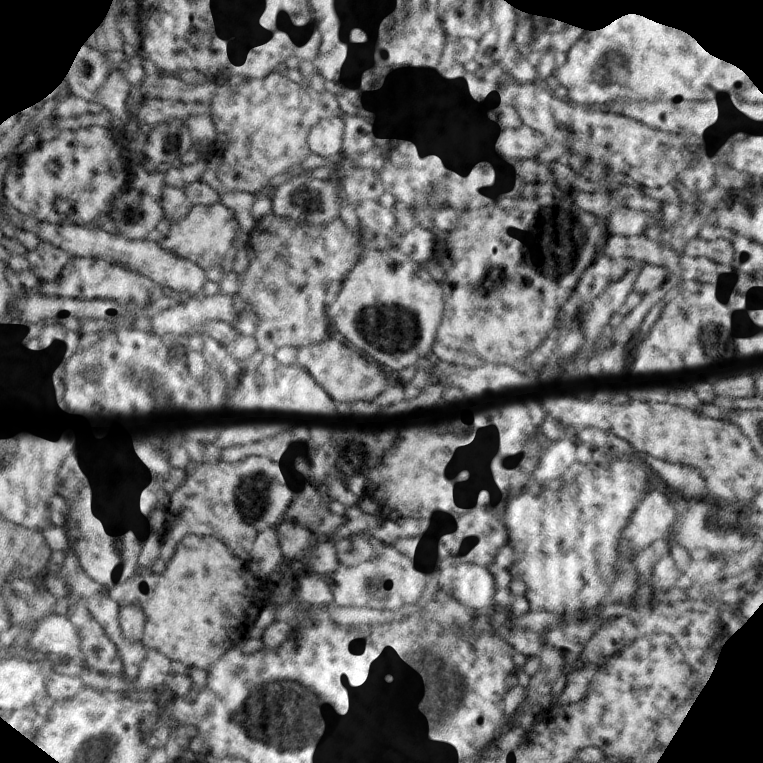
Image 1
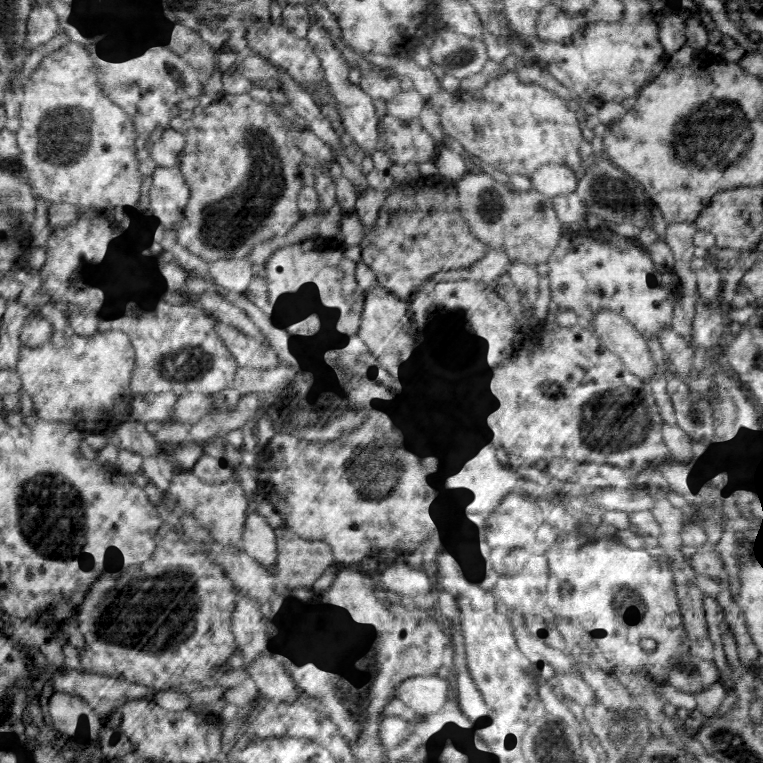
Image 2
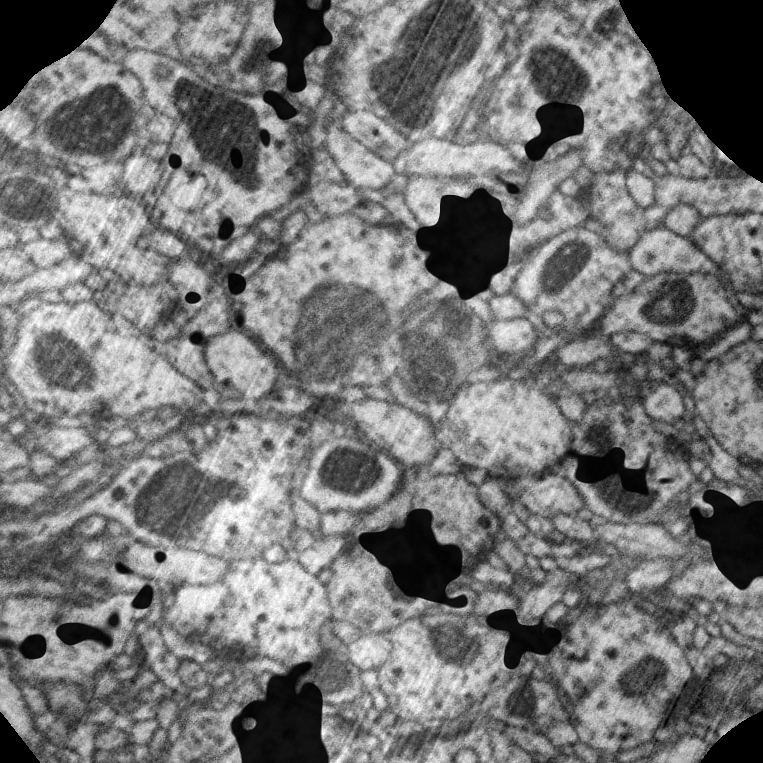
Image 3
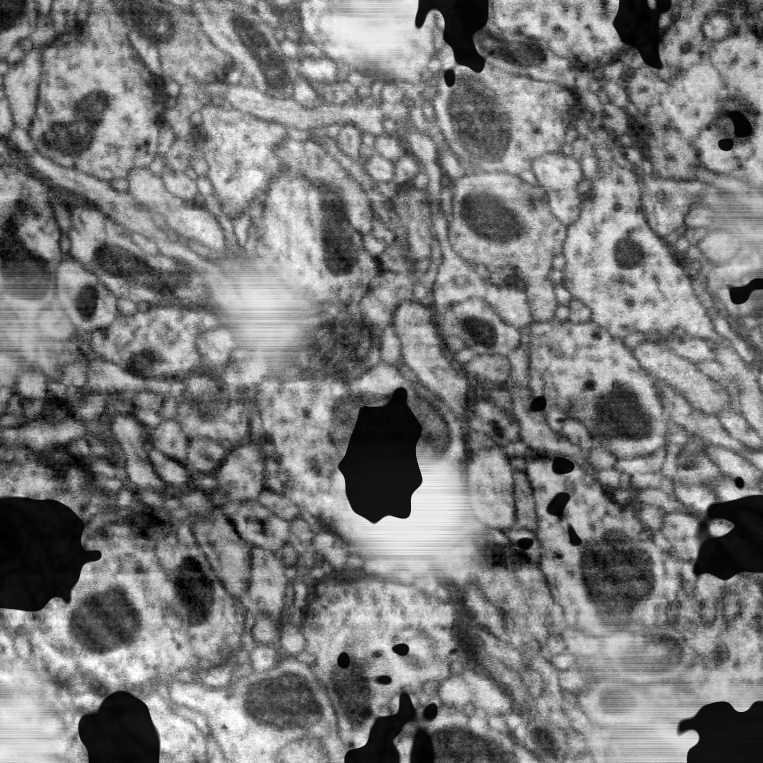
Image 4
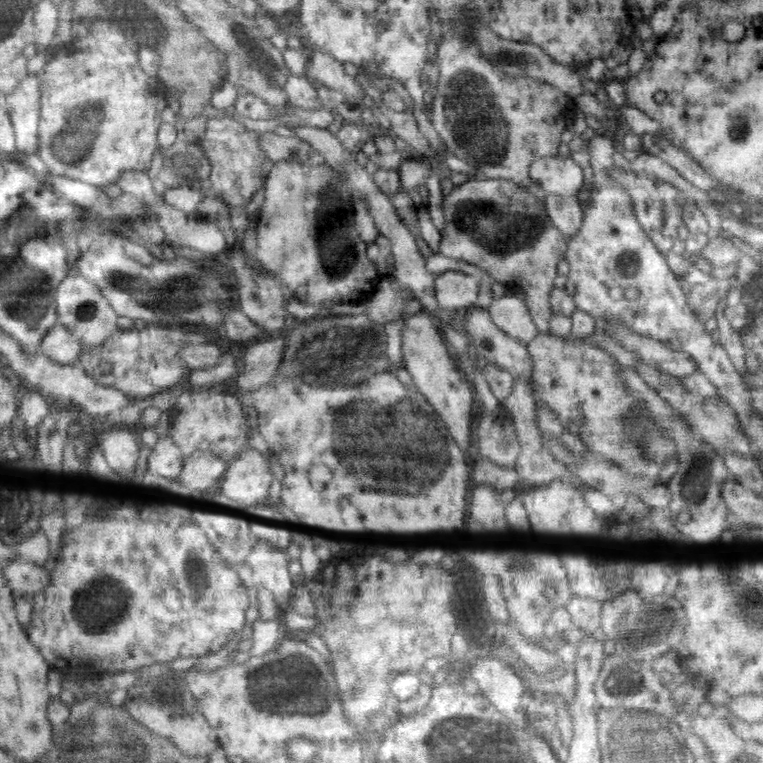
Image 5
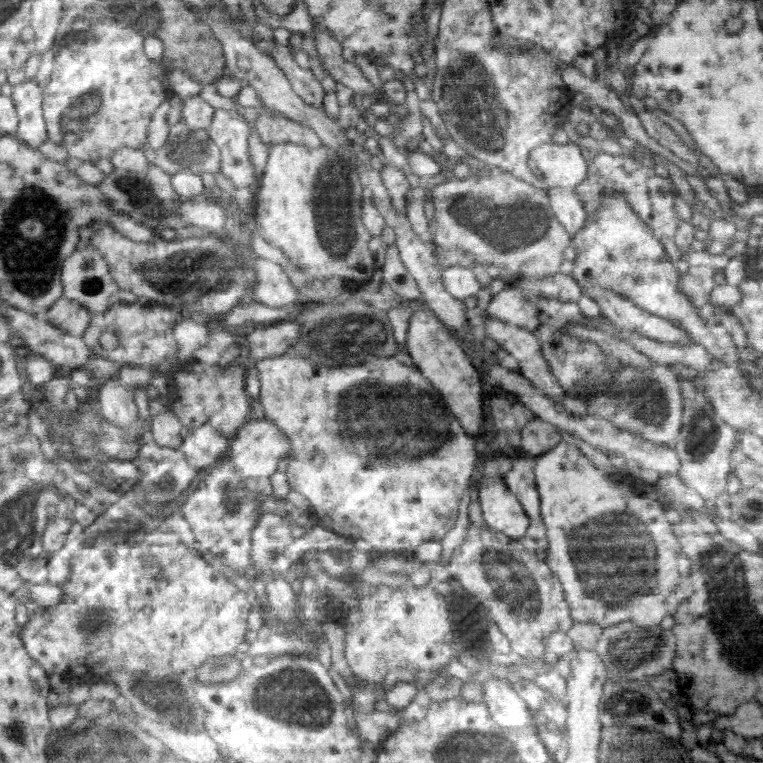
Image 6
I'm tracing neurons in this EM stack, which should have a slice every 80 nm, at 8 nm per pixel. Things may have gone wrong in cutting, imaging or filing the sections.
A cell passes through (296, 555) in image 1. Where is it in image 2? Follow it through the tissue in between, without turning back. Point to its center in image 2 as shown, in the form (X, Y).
(190, 407)

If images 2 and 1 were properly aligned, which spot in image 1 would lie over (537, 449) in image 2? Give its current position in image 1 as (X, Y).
(531, 323)

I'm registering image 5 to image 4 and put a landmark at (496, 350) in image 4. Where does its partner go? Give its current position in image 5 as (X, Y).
(495, 363)

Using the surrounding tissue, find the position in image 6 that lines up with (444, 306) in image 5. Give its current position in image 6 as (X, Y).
(445, 299)

